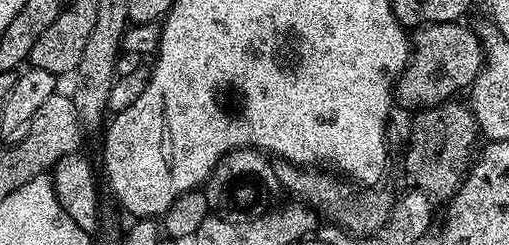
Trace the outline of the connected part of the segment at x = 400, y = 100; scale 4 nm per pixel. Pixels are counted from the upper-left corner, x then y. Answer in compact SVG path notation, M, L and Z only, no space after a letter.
M463 22L429 23L417 28L410 39L411 59L394 88L395 102L406 109L424 110L447 102L456 91L471 86L484 64L479 34Z

